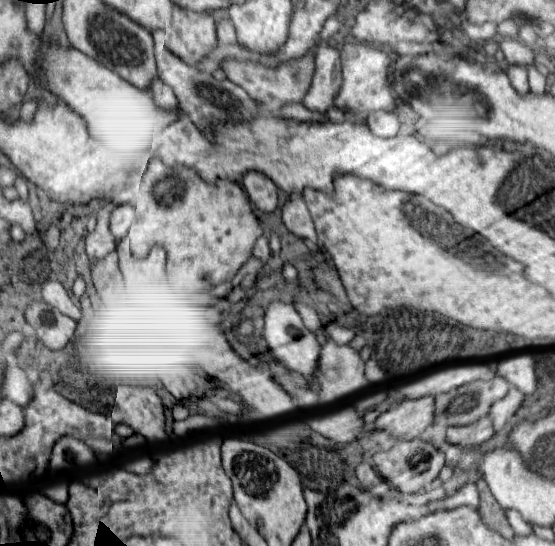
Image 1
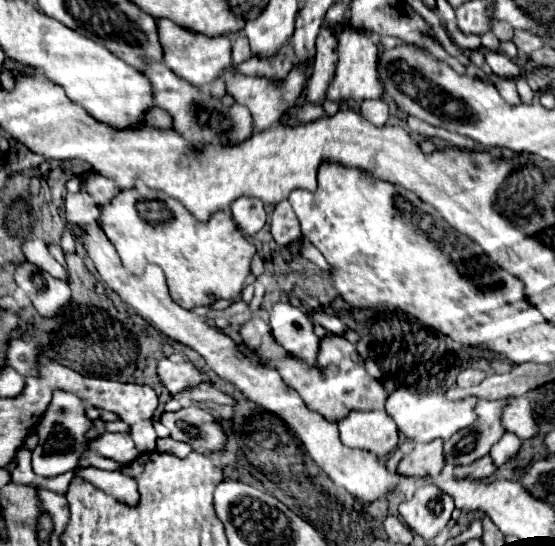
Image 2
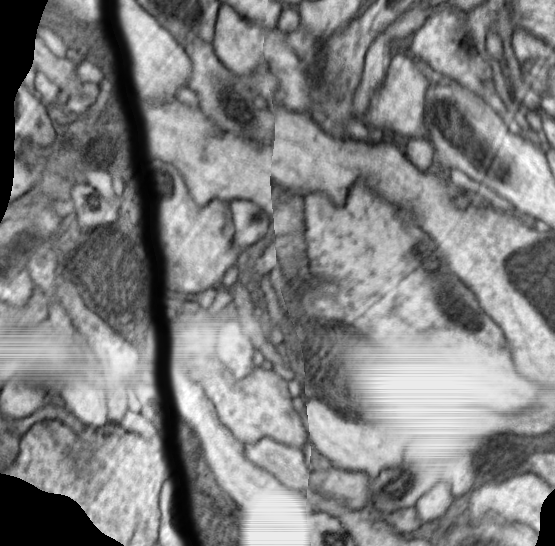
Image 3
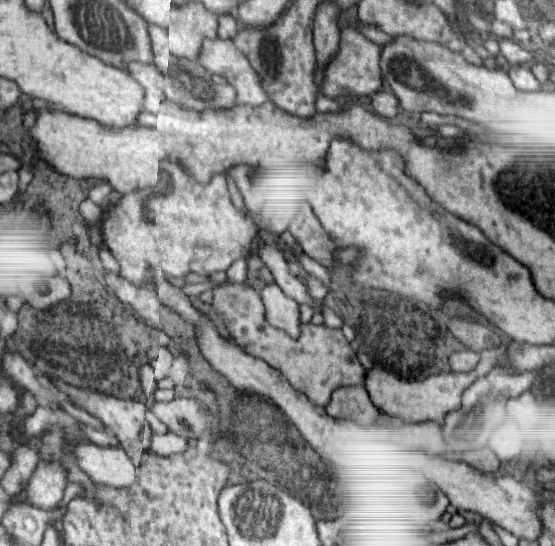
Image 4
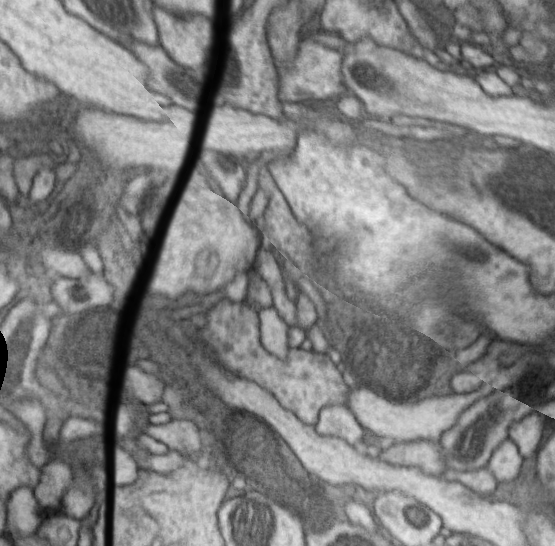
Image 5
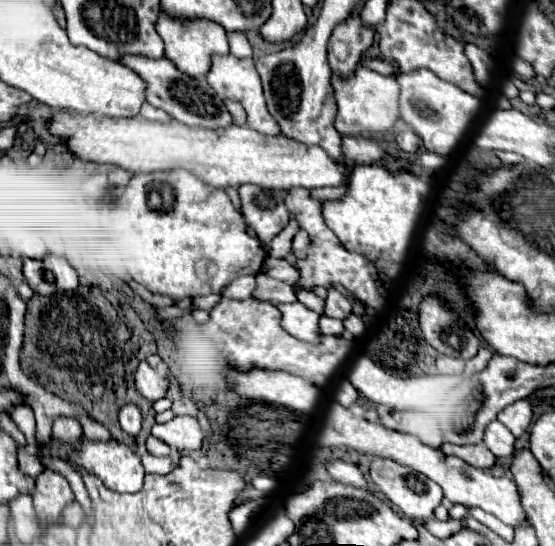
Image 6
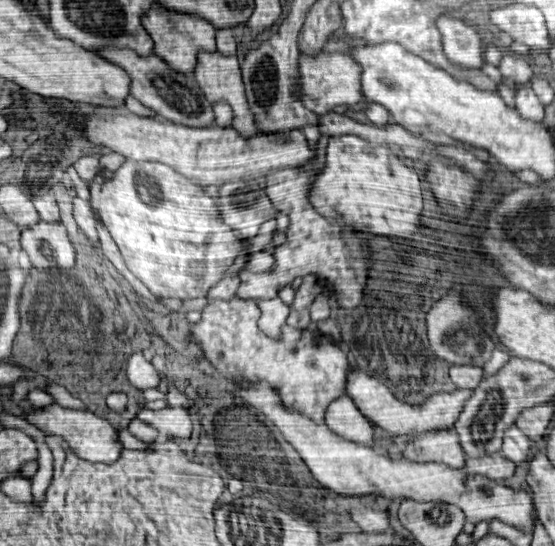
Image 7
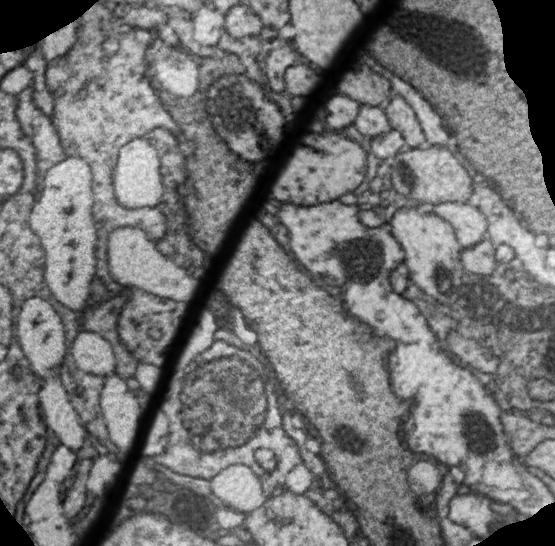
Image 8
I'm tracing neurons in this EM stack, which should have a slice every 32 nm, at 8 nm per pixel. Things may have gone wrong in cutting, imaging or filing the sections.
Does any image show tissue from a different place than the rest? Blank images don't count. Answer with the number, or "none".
8

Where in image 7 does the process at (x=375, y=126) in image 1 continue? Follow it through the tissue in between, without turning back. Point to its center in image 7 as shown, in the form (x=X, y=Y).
(x=377, y=113)

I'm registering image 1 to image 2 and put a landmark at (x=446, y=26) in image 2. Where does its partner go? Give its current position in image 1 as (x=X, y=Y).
(x=458, y=19)

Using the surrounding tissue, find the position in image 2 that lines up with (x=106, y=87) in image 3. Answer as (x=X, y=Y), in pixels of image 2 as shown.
(x=4, y=145)

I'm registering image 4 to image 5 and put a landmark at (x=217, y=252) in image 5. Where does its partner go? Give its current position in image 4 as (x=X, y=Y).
(x=210, y=242)

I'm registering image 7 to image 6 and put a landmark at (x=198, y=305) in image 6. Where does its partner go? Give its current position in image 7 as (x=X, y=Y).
(x=193, y=306)

